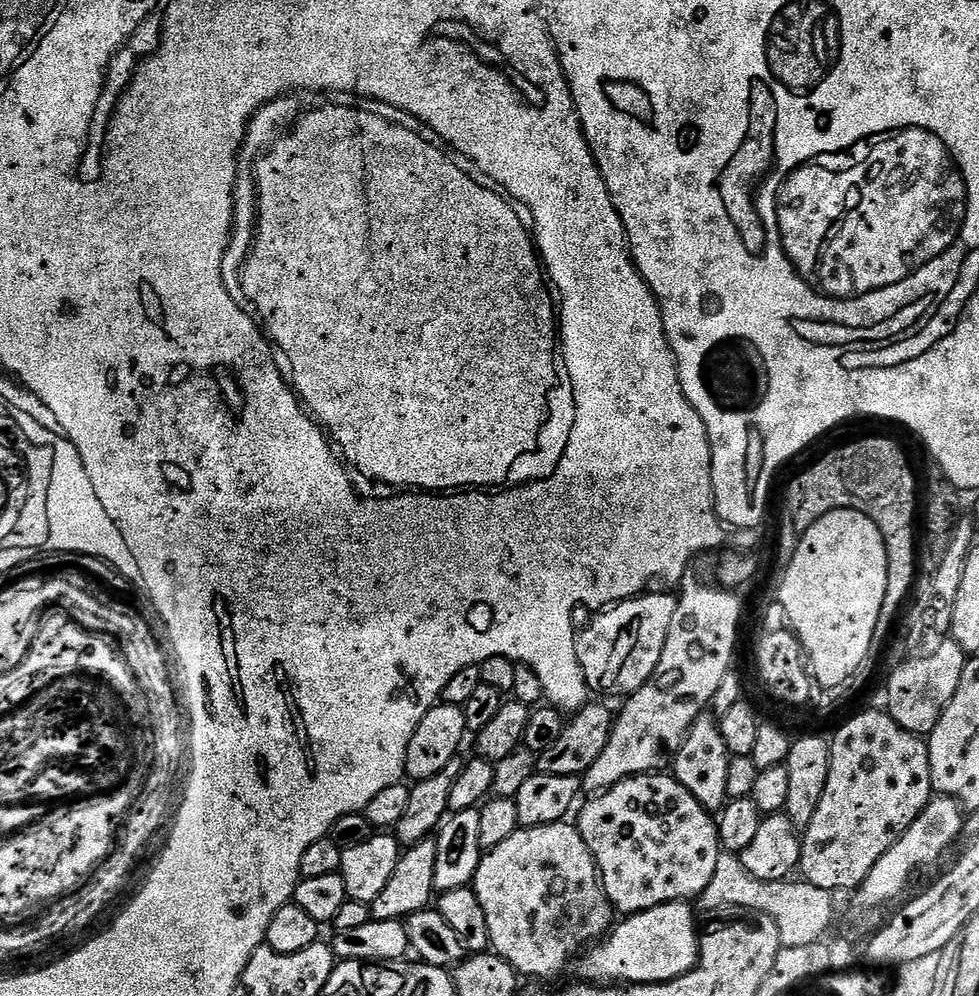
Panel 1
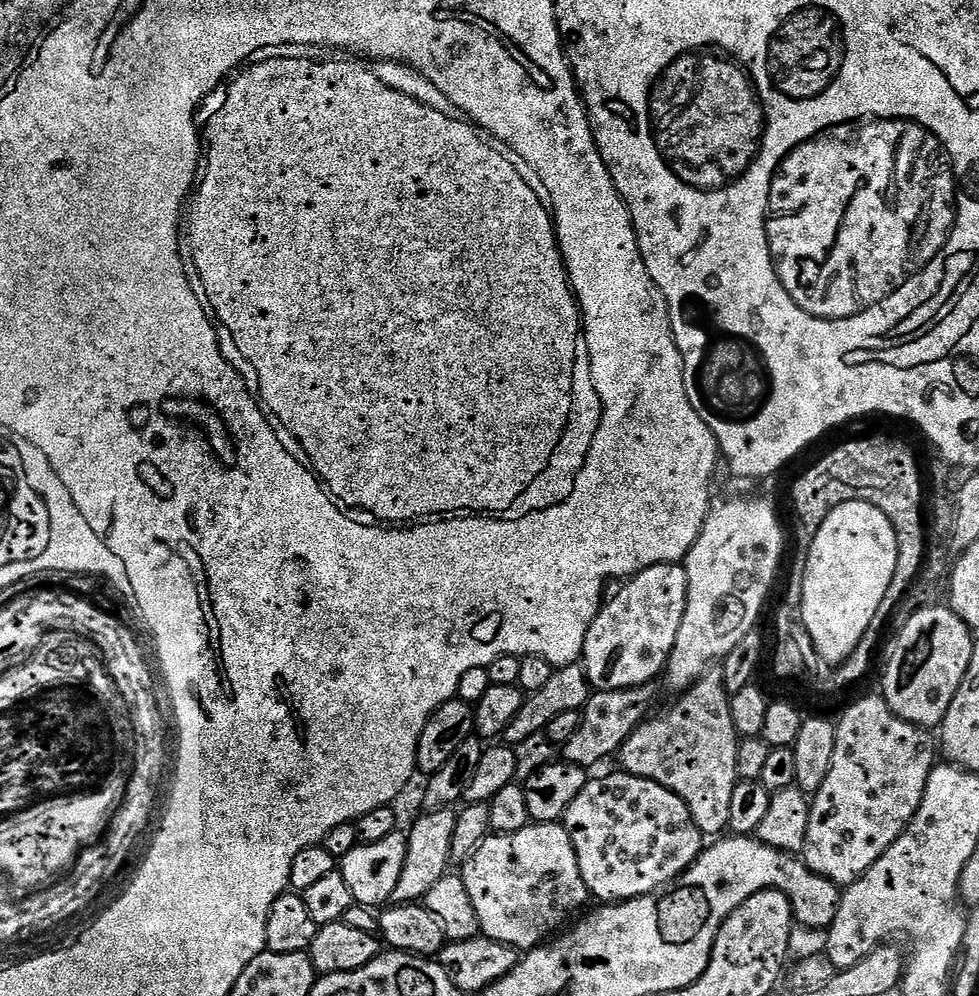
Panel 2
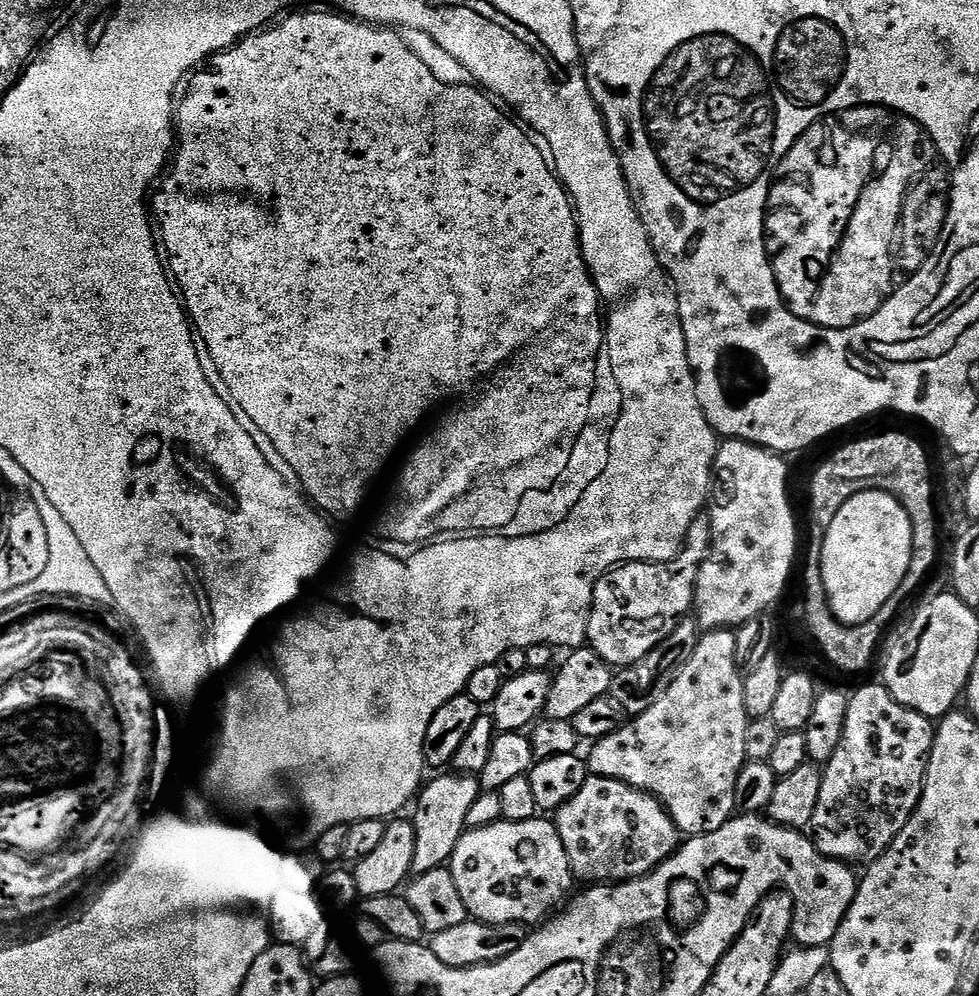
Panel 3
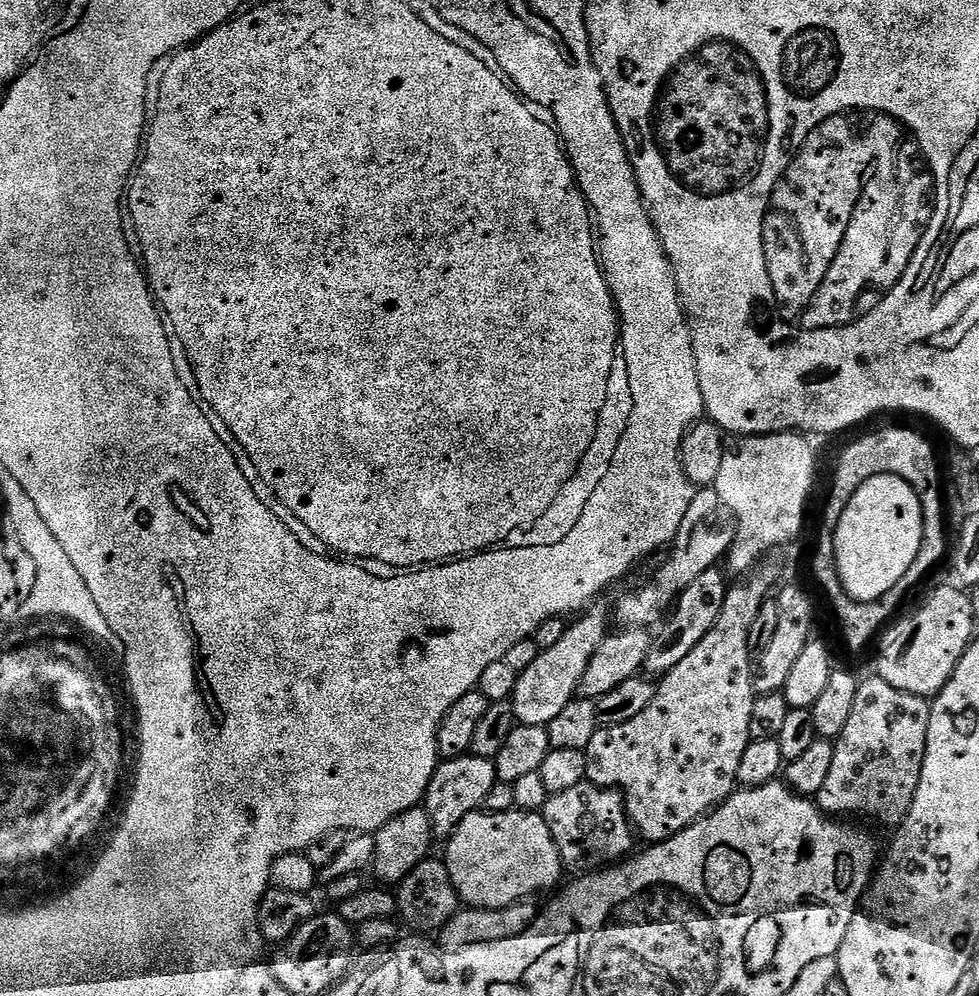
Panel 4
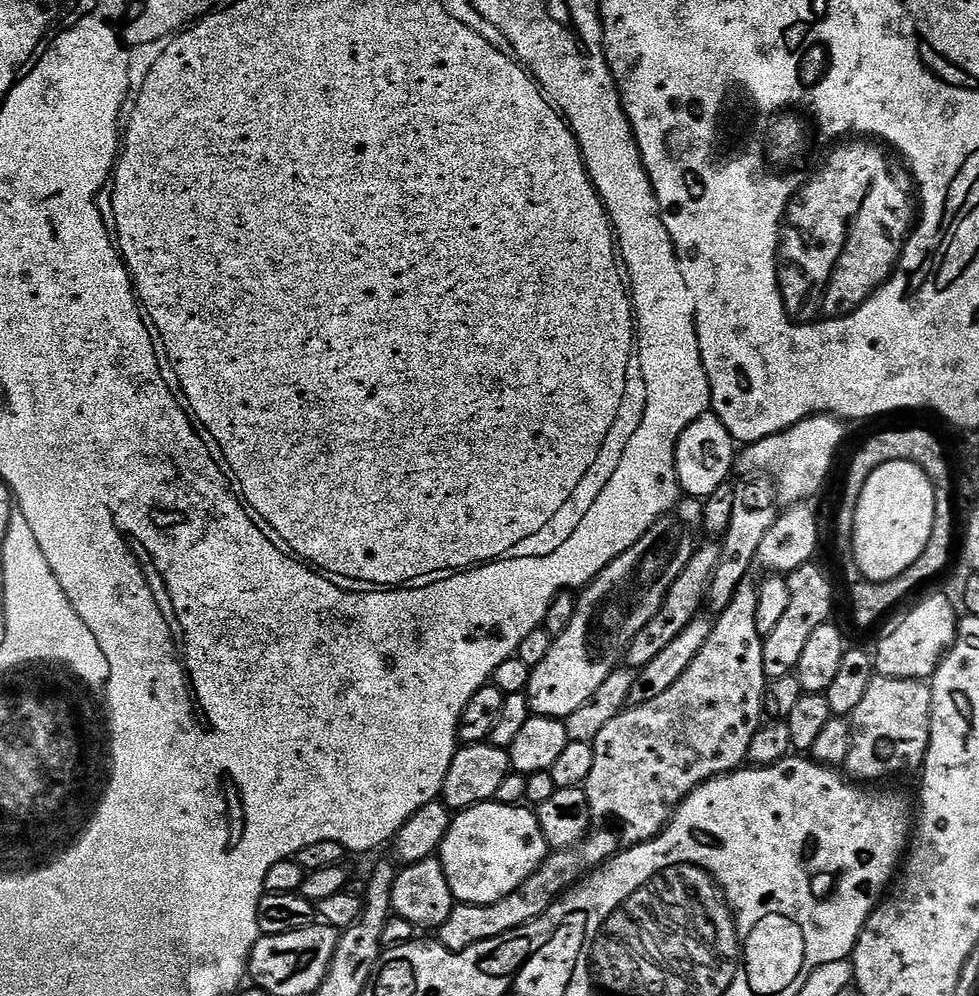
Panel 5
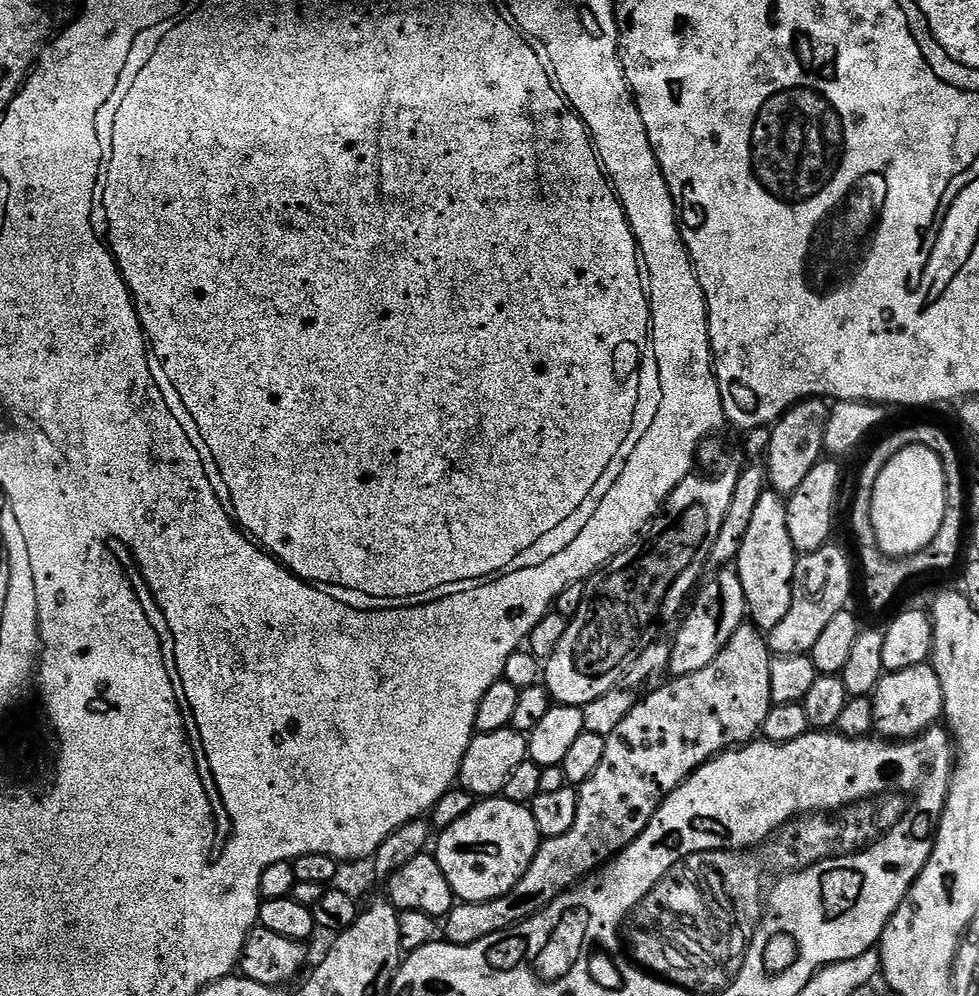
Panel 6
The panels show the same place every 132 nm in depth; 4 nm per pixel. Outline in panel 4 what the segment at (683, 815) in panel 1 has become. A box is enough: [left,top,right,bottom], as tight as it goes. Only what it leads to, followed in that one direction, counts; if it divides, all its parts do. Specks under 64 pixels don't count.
[542,782,634,874]

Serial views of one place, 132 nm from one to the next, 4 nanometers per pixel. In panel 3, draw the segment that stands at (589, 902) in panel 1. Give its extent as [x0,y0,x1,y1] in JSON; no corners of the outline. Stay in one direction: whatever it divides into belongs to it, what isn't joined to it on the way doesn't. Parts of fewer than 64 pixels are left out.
[450,818,574,925]

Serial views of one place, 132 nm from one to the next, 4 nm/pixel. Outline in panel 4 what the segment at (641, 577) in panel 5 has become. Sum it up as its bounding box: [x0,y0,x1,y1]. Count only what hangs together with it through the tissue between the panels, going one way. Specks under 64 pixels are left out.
[511,606,610,728]

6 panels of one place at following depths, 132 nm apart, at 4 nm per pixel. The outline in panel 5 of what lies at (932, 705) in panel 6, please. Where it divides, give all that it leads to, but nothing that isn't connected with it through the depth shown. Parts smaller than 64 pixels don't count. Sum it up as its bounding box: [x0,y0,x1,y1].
[843,674,932,782]

